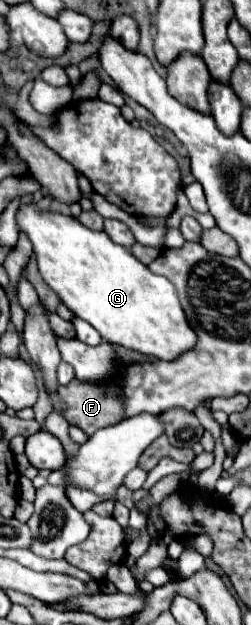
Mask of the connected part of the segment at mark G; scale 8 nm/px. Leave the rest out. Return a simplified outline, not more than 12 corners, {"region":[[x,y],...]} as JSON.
{"region":[[18,207],[42,279],[102,339],[192,349],[174,285],[72,215]]}

